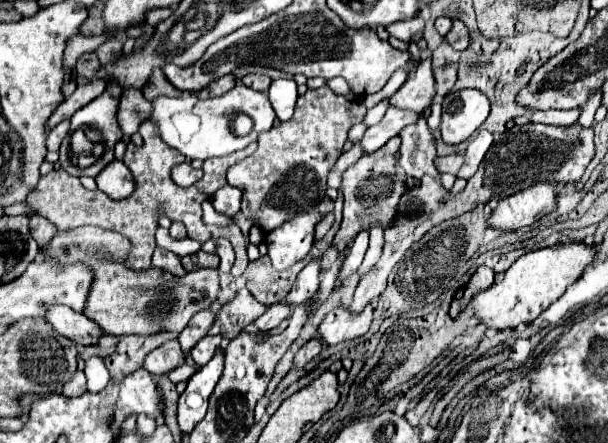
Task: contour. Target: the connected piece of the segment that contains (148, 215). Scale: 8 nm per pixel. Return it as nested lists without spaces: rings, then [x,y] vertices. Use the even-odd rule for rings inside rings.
[[[145,121],[139,127],[139,133],[143,137],[143,145],[137,147],[133,143],[127,145],[123,162],[131,171],[134,179],[137,179],[137,189],[135,195],[121,199],[121,201],[111,201],[107,195],[103,195],[101,191],[89,191],[81,185],[81,181],[73,175],[69,175],[65,169],[55,169],[49,175],[41,177],[39,185],[35,191],[29,193],[27,197],[27,205],[31,207],[31,215],[41,215],[45,219],[49,219],[59,231],[71,231],[83,225],[95,225],[101,229],[109,229],[109,231],[117,231],[123,237],[127,237],[131,241],[131,251],[127,253],[127,257],[123,259],[125,267],[133,269],[133,271],[145,271],[151,265],[151,259],[156,249],[155,231],[159,227],[159,209],[163,209],[163,213],[171,219],[171,221],[183,221],[187,225],[187,236],[195,241],[209,241],[209,239],[217,239],[217,237],[225,237],[231,241],[233,249],[235,249],[235,265],[233,265],[233,273],[231,275],[241,275],[249,263],[247,259],[247,243],[245,237],[241,233],[241,229],[237,225],[229,225],[225,229],[219,227],[209,227],[203,223],[201,219],[201,203],[205,199],[209,199],[217,189],[227,184],[227,169],[239,161],[243,161],[245,157],[249,157],[255,149],[257,143],[247,145],[245,149],[231,153],[227,157],[213,157],[207,159],[203,163],[203,181],[197,181],[195,185],[183,189],[179,185],[175,185],[171,181],[171,167],[177,163],[183,163],[183,155],[175,149],[171,149],[167,143],[161,143],[161,135],[159,129],[153,121]]]

